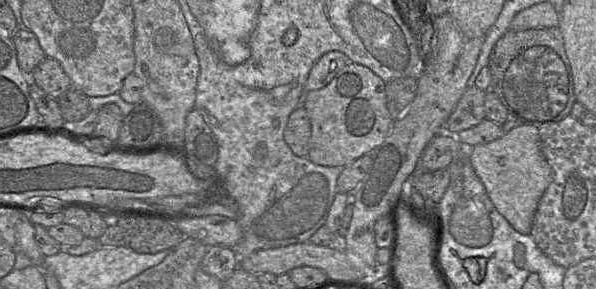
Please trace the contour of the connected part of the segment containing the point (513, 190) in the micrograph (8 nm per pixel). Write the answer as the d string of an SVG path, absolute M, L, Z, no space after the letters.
M530 125L515 127L495 141L471 147L469 156L498 212L517 232L531 234L539 200L553 179L552 169L541 151L539 130Z

